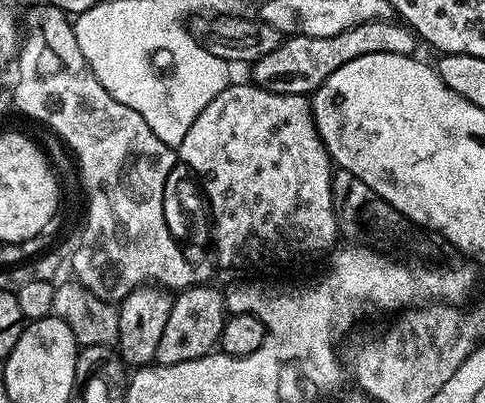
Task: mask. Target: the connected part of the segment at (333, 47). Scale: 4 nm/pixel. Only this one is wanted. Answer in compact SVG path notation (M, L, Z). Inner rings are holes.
M372 21L359 27L351 27L347 31L339 31L339 35L326 37L286 37L275 51L271 51L252 62L252 84L261 86L271 93L312 94L343 63L351 63L351 59L359 59L359 55L375 55L376 53L394 53L410 56L413 48L419 45L418 38L412 29L404 23L391 21Z

